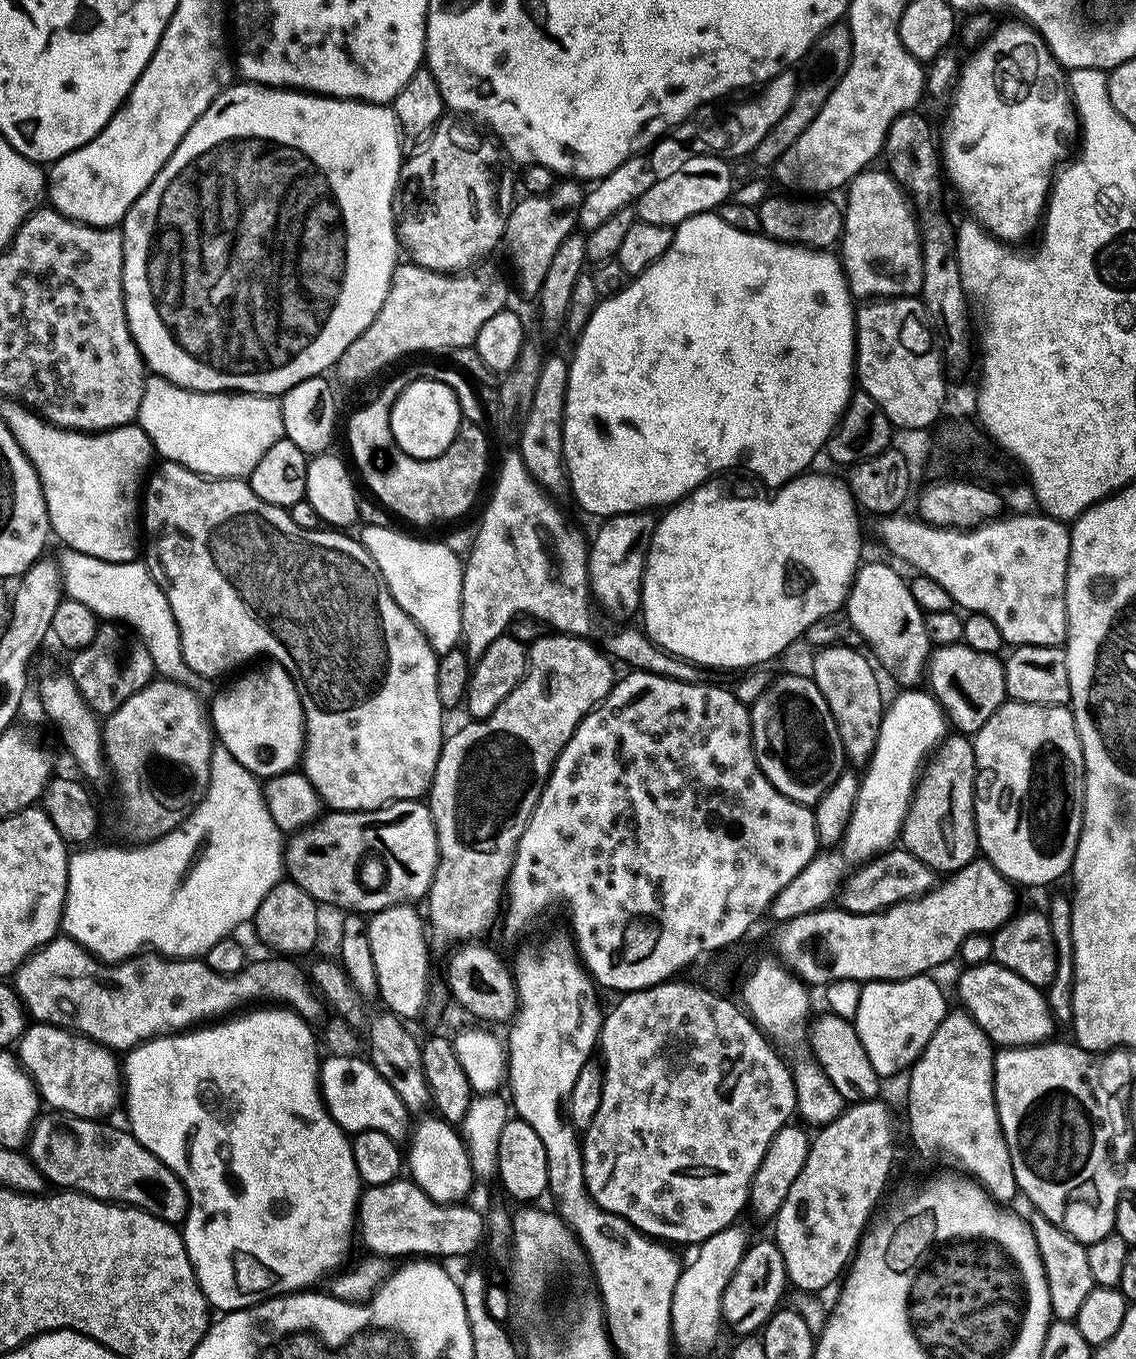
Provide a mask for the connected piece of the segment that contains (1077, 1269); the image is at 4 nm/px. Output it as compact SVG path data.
M1032 1210L1029 1213L1026 1219L1034 1234L1038 1254L1042 1258L1042 1266L1050 1290L1052 1315L1056 1320L1075 1321L1078 1310L1082 1310L1082 1302L1086 1302L1086 1294L1090 1294L1094 1287L1087 1247L1079 1244L1074 1237L1066 1234L1058 1226L1054 1226L1054 1222L1047 1220L1041 1212Z

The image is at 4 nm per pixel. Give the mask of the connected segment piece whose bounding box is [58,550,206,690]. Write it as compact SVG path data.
M71 550L63 554L65 556L59 557L58 563L60 572L64 575L67 599L82 602L82 606L90 606L90 610L105 621L119 622L131 629L144 641L146 650L150 650L152 667L161 677L187 684L193 690L200 690L200 687L206 684L205 677L199 676L186 664L178 622L174 622L170 602L164 589L158 586L158 582L149 572L147 563L119 564Z

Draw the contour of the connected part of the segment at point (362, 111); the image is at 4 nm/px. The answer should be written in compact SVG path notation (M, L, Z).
M236 82L225 88L224 91L219 92L212 105L196 119L194 126L190 126L190 130L182 138L182 142L178 142L174 154L164 163L160 173L150 182L150 186L128 207L128 212L124 215L122 221L124 234L124 305L128 315L128 325L133 338L136 340L140 355L144 358L145 365L155 375L162 376L171 384L177 384L179 388L188 388L192 392L235 390L245 394L273 398L288 392L298 382L308 380L311 376L327 373L327 368L331 364L333 367L339 361L340 355L348 349L350 342L354 342L354 338L358 338L358 334L362 334L362 330L366 330L366 326L372 324L372 319L378 314L382 302L392 288L392 276L395 274L397 263L402 256L402 248L398 243L398 224L394 216L392 220L392 195L396 192L396 183L402 180L400 140L402 141L402 133L396 122L396 113L392 111L391 107L382 104L329 98L319 94L309 94L304 90L285 90L280 86L265 86L251 82Z

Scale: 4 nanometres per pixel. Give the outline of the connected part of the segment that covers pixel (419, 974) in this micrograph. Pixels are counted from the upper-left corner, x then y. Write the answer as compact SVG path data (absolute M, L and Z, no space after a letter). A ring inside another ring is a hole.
M411 903L395 904L371 913L368 920L370 954L374 954L376 992L384 999L383 1007L405 1022L424 1012L428 1000L428 940L424 937L425 921Z

